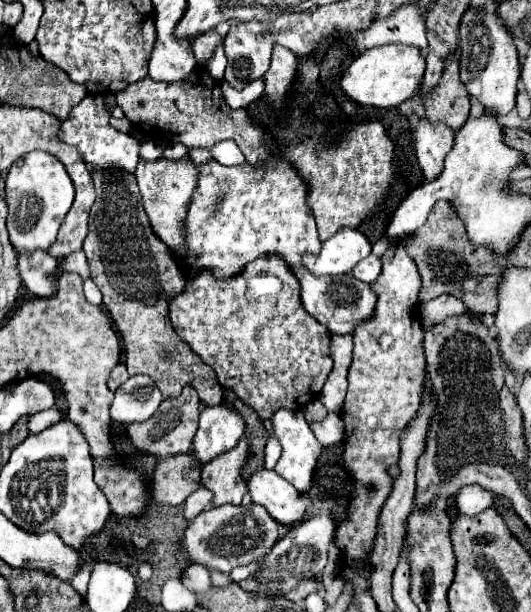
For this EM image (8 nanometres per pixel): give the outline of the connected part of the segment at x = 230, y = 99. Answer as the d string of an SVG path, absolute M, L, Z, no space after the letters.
M262 79L254 81L250 87L244 87L242 91L236 91L232 87L226 87L226 83L222 83L222 97L226 105L232 109L246 109L260 95L262 95Z

